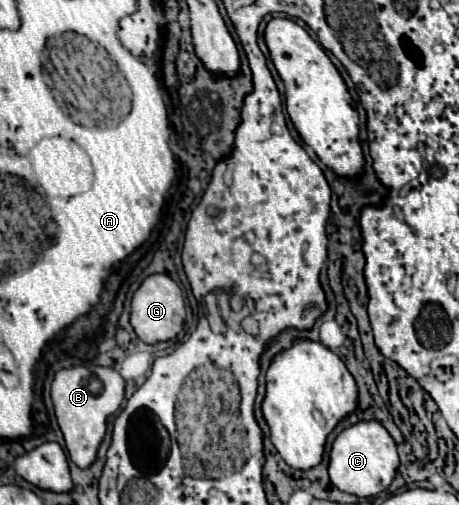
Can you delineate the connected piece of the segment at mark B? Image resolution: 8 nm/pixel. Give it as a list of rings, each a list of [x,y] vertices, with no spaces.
[[[72,367],[56,373],[52,381],[52,403],[68,455],[78,467],[84,469],[96,461],[98,447],[106,435],[108,417],[116,413],[124,401],[124,385],[122,375],[110,367]]]

